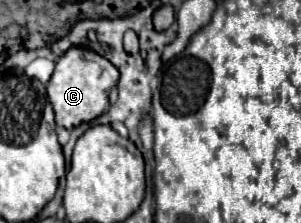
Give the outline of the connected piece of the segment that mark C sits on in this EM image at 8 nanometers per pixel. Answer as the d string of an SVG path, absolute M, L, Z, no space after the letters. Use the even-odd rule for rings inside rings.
M72 45L66 53L62 53L56 61L56 69L46 85L48 99L56 113L56 125L72 129L84 121L92 121L100 117L108 109L108 95L110 89L118 83L118 71L116 67L98 55L92 49L86 49L82 45Z

